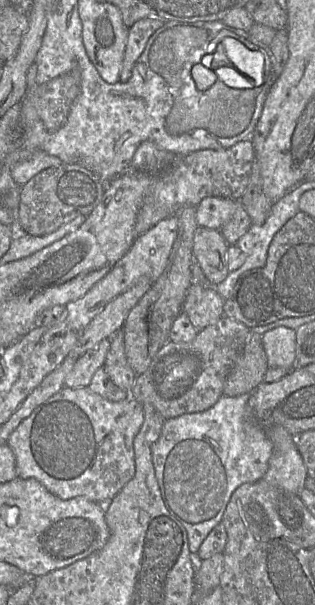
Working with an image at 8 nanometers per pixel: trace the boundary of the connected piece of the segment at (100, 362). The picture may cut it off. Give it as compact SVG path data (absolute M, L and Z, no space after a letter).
M103 339L93 348L81 355L65 378L65 387L85 388L91 383L95 372L104 366L111 339Z

